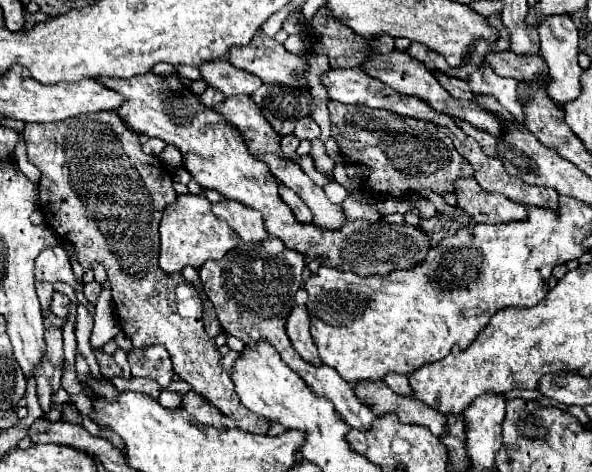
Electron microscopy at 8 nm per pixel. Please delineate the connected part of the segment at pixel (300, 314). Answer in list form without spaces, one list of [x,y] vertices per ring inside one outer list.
[[[295,306],[287,318],[287,336],[293,342],[293,348],[299,352],[299,356],[313,364],[321,366],[319,352],[315,352],[315,344],[311,344],[311,332],[309,332],[309,314],[305,306]]]

